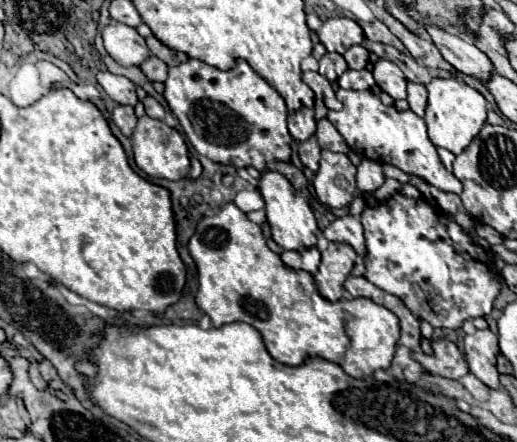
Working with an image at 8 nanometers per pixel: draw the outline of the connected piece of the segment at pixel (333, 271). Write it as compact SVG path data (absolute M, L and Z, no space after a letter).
M330 242L322 252L322 262L314 274L316 286L326 300L340 300L344 292L344 280L350 274L354 260L358 258L356 250L344 242Z

